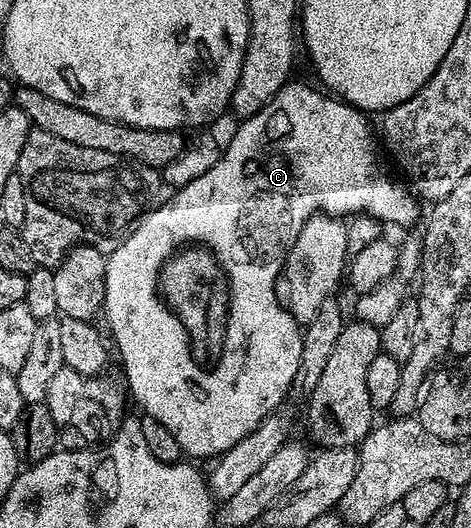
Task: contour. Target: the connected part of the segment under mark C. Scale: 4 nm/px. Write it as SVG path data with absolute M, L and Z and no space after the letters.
M291 80L279 88L278 95L268 105L260 108L260 112L256 112L251 118L245 119L241 123L242 127L229 135L229 142L221 151L221 158L214 167L202 176L196 176L187 186L175 189L171 198L169 195L168 200L145 215L127 234L126 239L116 249L109 251L106 259L104 319L106 318L107 324L110 325L109 337L112 339L113 349L115 346L122 357L122 370L126 373L125 385L128 387L129 397L133 401L135 398L142 405L141 413L145 417L160 420L160 424L164 424L164 428L168 428L168 432L172 432L172 437L180 443L183 455L191 459L213 459L215 456L221 456L225 450L232 448L232 444L251 434L268 415L275 413L281 407L278 405L282 401L287 401L290 385L300 364L302 330L300 323L285 310L282 301L278 299L276 283L282 273L282 266L286 263L286 254L292 244L296 244L296 236L300 236L308 219L319 212L331 216L357 216L367 213L383 224L395 222L398 226L410 226L418 218L419 199L401 181L393 182L378 163L380 146L376 141L375 127L373 130L366 119L369 117L349 102L343 102L337 96L318 90L313 90L297 80Z

